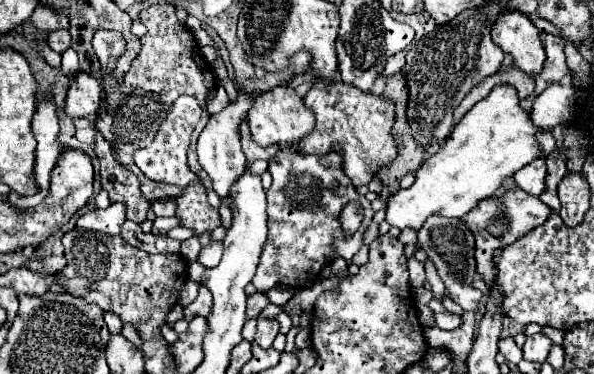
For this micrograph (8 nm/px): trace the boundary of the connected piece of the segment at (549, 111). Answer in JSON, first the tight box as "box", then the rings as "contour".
{"box":[531,77,575,127],"contour":[[[563,77],[559,83],[547,87],[535,99],[535,109],[531,111],[531,121],[537,127],[557,127],[573,119],[575,113],[575,87],[571,77]]]}

